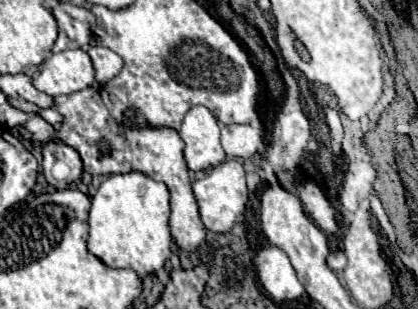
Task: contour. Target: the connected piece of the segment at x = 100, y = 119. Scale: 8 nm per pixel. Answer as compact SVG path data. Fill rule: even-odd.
M91 85L71 95L55 97L55 109L63 115L61 127L55 131L53 141L73 147L83 161L83 169L91 175L121 175L129 171L141 171L155 181L163 181L171 193L171 235L181 249L197 251L205 243L205 227L199 219L197 203L191 191L191 181L187 175L187 163L181 155L183 143L177 131L171 127L145 127L135 121L137 111L133 107L125 109L125 117L131 121L129 127L117 123L107 107L101 103L99 91Z

